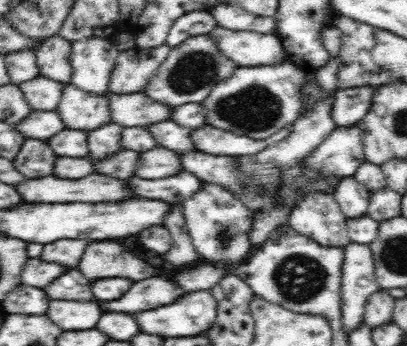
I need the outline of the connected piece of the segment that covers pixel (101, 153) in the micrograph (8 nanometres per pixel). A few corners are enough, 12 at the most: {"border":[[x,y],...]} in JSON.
{"border":[[116,123],[87,131],[89,158],[124,150]]}

